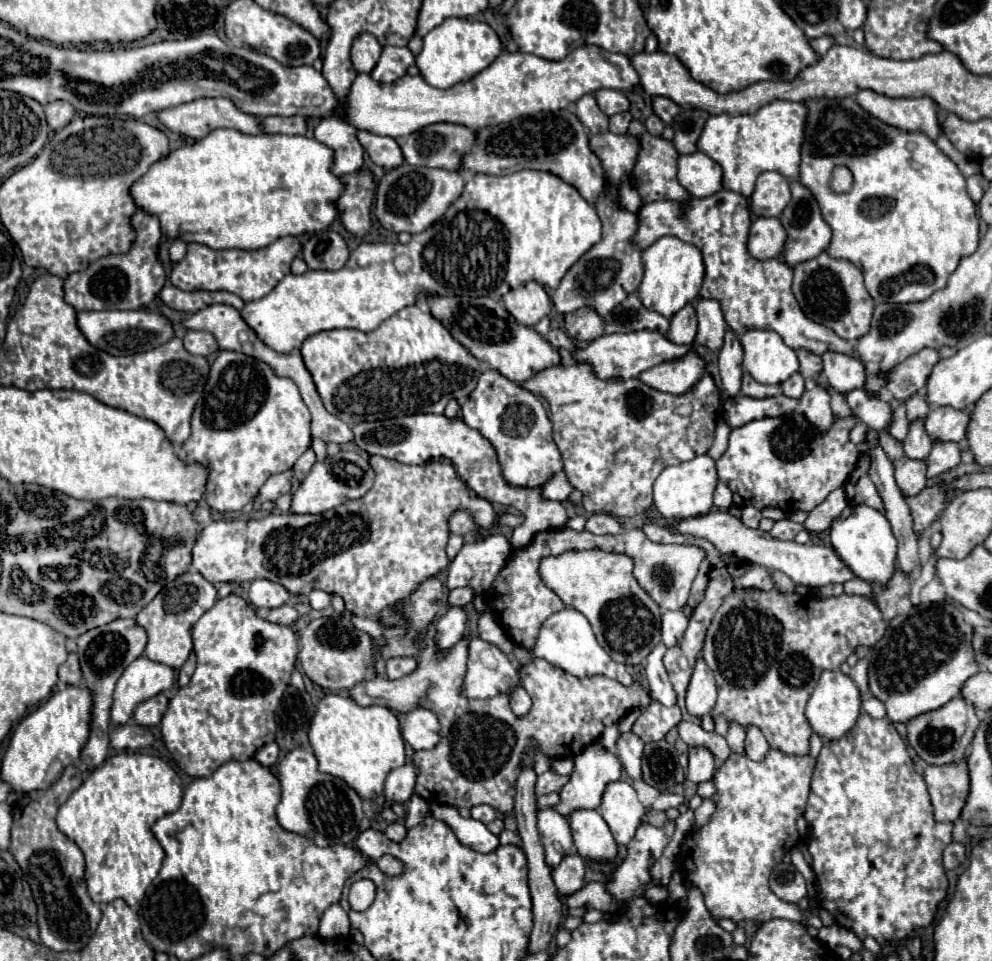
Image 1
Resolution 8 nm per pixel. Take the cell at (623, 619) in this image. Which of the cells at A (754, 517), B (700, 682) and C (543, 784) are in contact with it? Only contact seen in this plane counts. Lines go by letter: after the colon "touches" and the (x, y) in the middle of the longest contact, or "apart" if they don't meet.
A: apart
B: apart
C: apart

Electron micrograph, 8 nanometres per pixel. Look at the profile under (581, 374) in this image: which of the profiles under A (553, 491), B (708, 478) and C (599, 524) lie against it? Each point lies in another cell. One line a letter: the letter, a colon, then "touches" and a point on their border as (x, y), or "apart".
A: touches (569, 482)
B: touches (671, 465)
C: touches (605, 513)

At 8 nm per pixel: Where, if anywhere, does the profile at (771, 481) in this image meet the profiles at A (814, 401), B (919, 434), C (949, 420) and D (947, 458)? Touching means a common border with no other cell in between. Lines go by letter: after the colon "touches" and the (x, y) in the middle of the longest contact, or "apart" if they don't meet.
A: touches (813, 425)
B: apart
C: apart
D: apart

